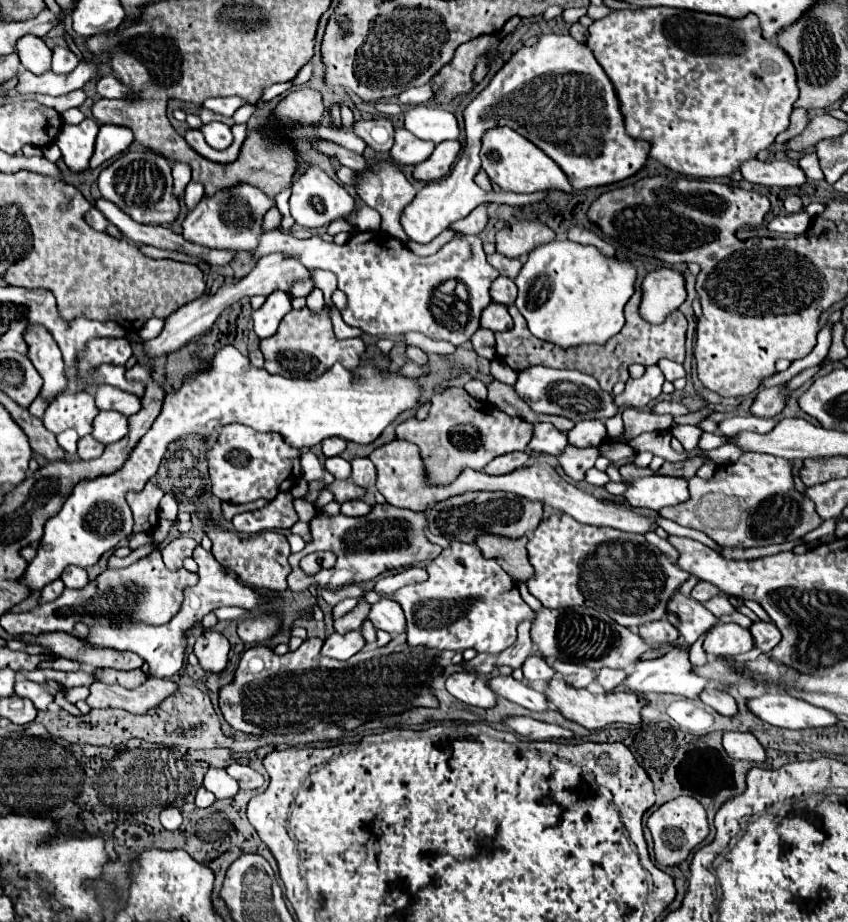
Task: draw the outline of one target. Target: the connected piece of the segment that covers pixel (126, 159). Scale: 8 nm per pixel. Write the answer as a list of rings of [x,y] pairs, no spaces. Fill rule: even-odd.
[[[139,151],[139,153],[125,153],[111,165],[107,165],[99,179],[101,197],[115,203],[123,213],[127,213],[137,223],[151,223],[151,225],[167,225],[175,221],[179,213],[179,201],[173,197],[173,177],[171,165],[157,153]]]

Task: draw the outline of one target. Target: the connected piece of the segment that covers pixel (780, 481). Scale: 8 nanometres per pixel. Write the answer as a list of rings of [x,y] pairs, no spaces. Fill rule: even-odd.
[[[745,453],[737,463],[717,467],[717,477],[711,481],[703,481],[699,477],[689,479],[689,493],[691,497],[685,503],[663,507],[659,513],[665,519],[671,519],[683,527],[699,529],[715,539],[723,547],[765,547],[783,541],[795,541],[815,527],[821,525],[821,517],[815,513],[815,505],[803,497],[793,487],[793,473],[791,461],[783,461],[775,455],[761,455],[761,453]]]

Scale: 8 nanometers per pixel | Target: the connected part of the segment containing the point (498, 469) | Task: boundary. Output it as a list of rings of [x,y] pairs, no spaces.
[[[523,451],[505,453],[501,457],[495,457],[483,471],[489,475],[505,475],[505,473],[511,473],[519,467],[525,467],[527,461],[529,461],[529,453],[523,453]]]

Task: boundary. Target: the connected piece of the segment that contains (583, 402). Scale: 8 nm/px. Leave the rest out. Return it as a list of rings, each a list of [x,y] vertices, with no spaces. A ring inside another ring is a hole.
[[[531,365],[517,375],[517,383],[513,389],[519,397],[523,397],[523,401],[527,401],[527,405],[535,413],[561,415],[571,421],[579,421],[579,419],[605,421],[607,417],[617,413],[617,407],[611,401],[611,393],[605,393],[593,377],[581,371],[559,371],[543,365]]]

